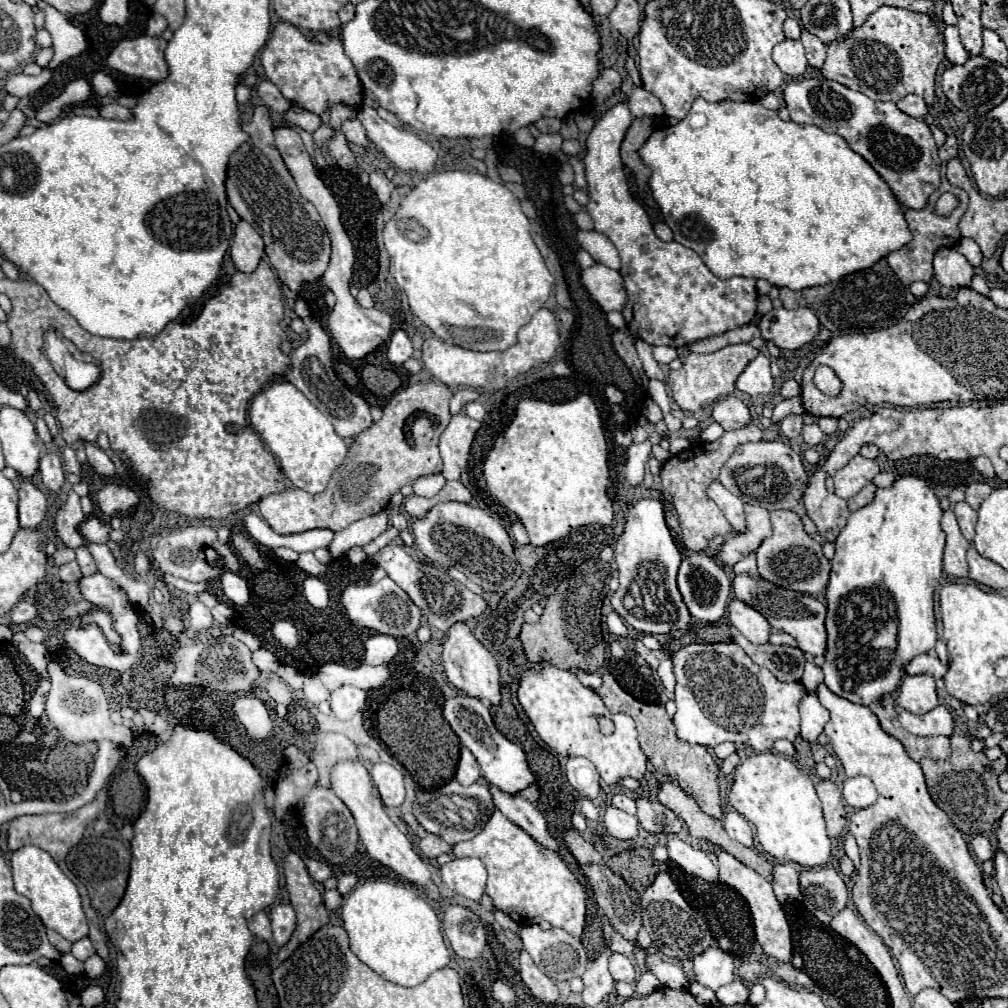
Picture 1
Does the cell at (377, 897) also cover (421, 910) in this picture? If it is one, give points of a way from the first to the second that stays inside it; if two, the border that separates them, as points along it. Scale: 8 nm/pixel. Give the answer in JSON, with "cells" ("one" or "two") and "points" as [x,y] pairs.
{"cells":"one","points":[[400,913]]}

